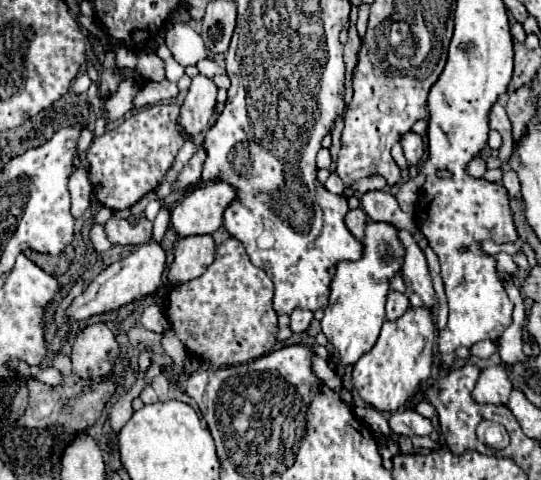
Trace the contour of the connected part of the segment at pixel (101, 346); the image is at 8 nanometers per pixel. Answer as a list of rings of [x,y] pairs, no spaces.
[[[104,322],[88,324],[72,344],[72,370],[80,378],[104,380],[120,358],[120,344]]]

